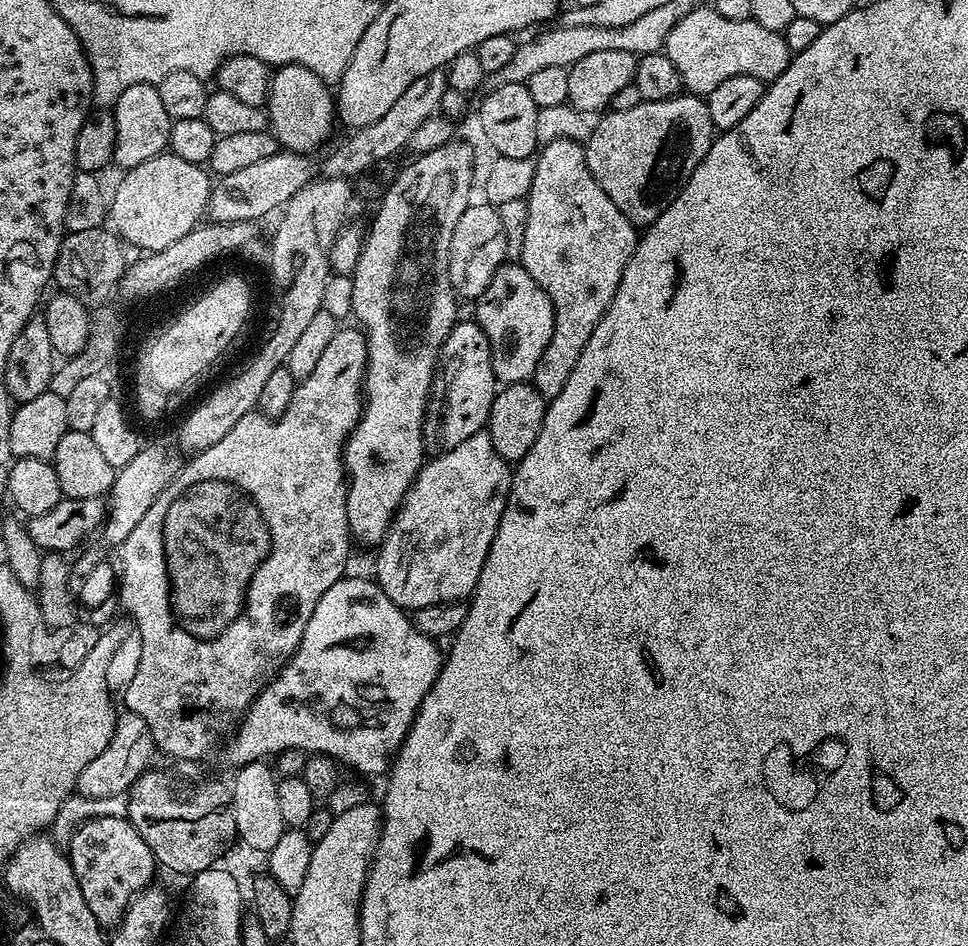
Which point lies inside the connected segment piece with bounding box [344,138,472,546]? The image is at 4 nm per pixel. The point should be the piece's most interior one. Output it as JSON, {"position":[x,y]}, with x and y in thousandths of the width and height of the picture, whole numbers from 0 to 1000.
{"position":[415,312]}

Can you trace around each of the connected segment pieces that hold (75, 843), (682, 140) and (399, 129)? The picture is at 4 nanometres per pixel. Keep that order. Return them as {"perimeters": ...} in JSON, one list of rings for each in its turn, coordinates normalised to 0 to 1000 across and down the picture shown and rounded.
{"perimeters":[[[[127,863],[88,867],[70,889],[68,904],[85,937],[89,958],[93,958],[104,979],[123,978],[137,948],[154,938],[163,923],[155,894],[147,890],[147,882],[143,882],[143,877],[138,877],[136,870]]],[[[704,99],[684,108],[662,106],[659,112],[651,112],[651,116],[628,116],[620,125],[616,132],[611,132],[603,152],[610,184],[614,184],[618,197],[626,201],[630,214],[634,214],[634,218],[647,226],[652,237],[668,239],[676,236],[690,215],[707,200],[713,184],[717,184],[721,171],[725,171],[733,159],[738,136],[730,109],[718,99]]],[[[458,75],[436,78],[436,82],[428,82],[424,91],[419,91],[415,104],[390,125],[390,129],[382,129],[382,133],[369,135],[363,141],[364,144],[356,152],[351,152],[335,171],[334,185],[336,187],[367,188],[381,180],[387,179],[388,174],[404,170],[404,165],[412,163],[416,156],[420,158],[426,151],[428,137],[443,124],[451,122],[457,99],[463,93],[463,82]]]]}

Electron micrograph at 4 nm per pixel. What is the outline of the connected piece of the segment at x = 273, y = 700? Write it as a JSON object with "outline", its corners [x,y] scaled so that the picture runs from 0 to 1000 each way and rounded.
{"outline":[[[356,607],[352,609],[333,632],[329,632],[329,641],[324,641],[324,649],[312,670],[312,679],[306,684],[306,689],[298,697],[293,707],[278,721],[274,727],[269,730],[267,738],[256,747],[256,753],[252,760],[248,762],[242,777],[235,783],[236,803],[240,810],[250,808],[260,808],[264,803],[276,804],[278,801],[288,799],[290,795],[309,792],[315,797],[330,797],[332,799],[341,799],[344,803],[350,805],[356,813],[365,812],[368,816],[377,816],[380,820],[388,820],[400,817],[408,800],[409,794],[415,789],[424,767],[428,763],[430,753],[434,748],[436,738],[448,725],[448,721],[455,711],[457,701],[457,689],[454,689],[451,678],[446,677],[440,670],[436,670],[428,661],[426,652],[418,644],[413,643],[394,624],[387,612],[376,609],[363,609]]]}

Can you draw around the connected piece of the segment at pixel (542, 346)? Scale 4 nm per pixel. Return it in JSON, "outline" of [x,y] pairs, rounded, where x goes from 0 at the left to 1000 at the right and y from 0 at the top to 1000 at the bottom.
{"outline":[[[522,277],[517,280],[510,294],[506,294],[506,302],[502,302],[495,317],[491,318],[490,326],[490,337],[498,345],[508,367],[508,386],[513,403],[521,408],[549,403],[556,378],[560,378],[560,370],[564,370],[564,362],[568,362],[568,353],[572,353],[572,328],[560,302],[548,294],[540,279]]]}

